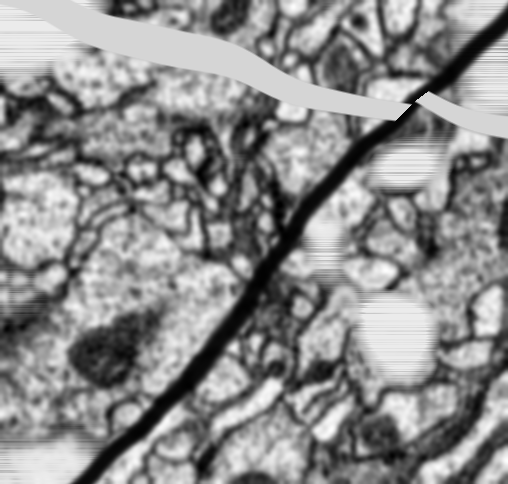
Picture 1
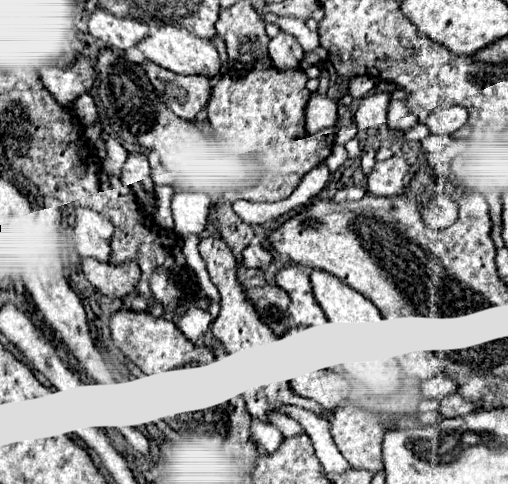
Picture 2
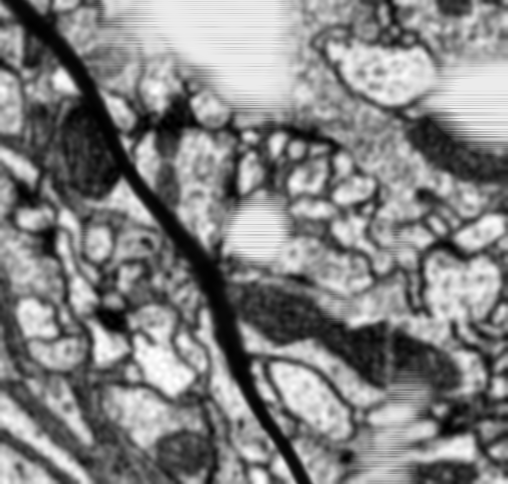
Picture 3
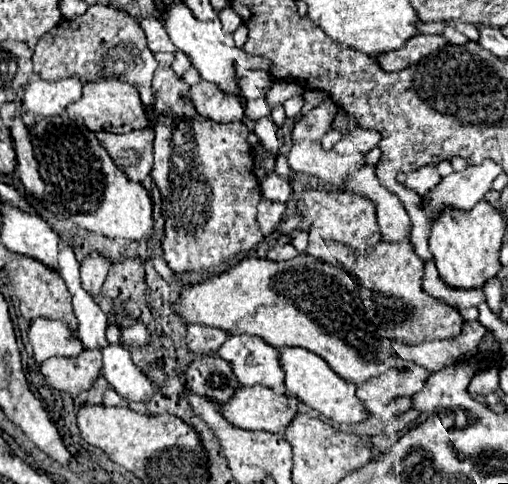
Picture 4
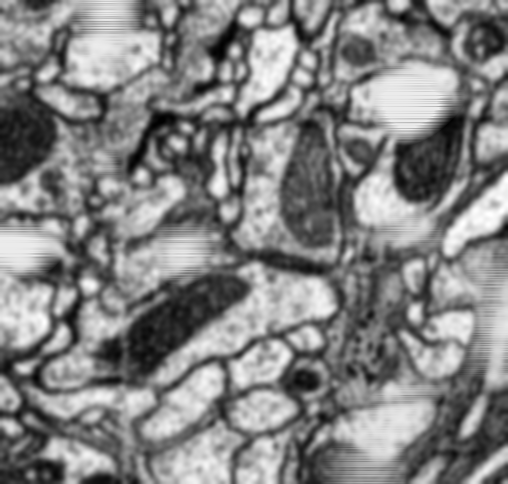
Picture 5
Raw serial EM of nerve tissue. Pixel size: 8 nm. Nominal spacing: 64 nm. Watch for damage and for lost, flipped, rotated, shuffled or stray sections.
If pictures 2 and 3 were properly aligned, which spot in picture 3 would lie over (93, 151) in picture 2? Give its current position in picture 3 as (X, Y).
(56, 223)

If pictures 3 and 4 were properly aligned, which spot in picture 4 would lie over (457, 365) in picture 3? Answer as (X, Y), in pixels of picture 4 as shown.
(433, 311)

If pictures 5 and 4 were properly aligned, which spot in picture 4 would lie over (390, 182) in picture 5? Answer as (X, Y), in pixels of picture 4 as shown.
(105, 191)

